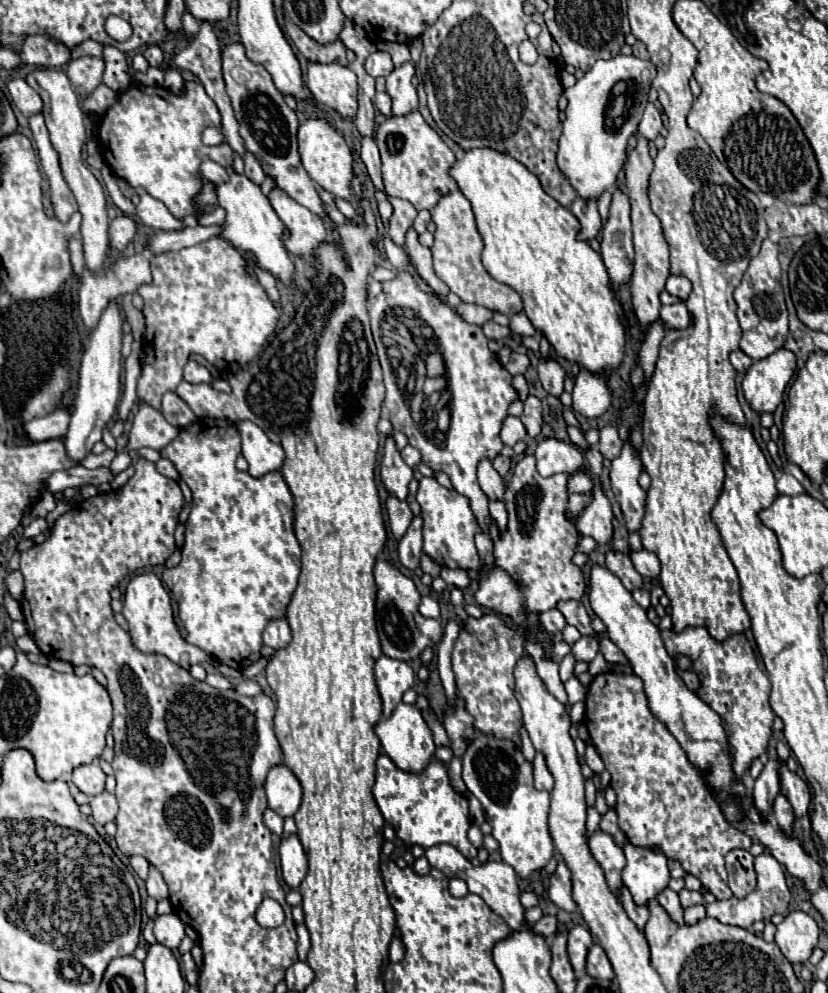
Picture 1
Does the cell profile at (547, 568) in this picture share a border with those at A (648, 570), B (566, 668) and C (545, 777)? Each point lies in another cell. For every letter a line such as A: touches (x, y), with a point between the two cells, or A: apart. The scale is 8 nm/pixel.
A: apart
B: apart
C: apart

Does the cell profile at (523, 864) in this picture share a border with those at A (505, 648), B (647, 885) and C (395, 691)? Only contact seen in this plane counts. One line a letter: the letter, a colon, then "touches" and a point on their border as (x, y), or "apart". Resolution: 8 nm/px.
A: touches (501, 738)
B: apart
C: apart

